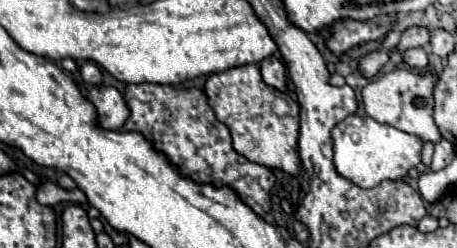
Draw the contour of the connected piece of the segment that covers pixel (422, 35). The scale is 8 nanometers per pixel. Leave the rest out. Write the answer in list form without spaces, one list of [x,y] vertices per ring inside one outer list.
[[[413,26],[413,28],[407,28],[403,32],[397,48],[403,54],[405,50],[411,50],[413,46],[427,46],[427,42],[429,42],[429,30],[421,28],[421,26]]]

